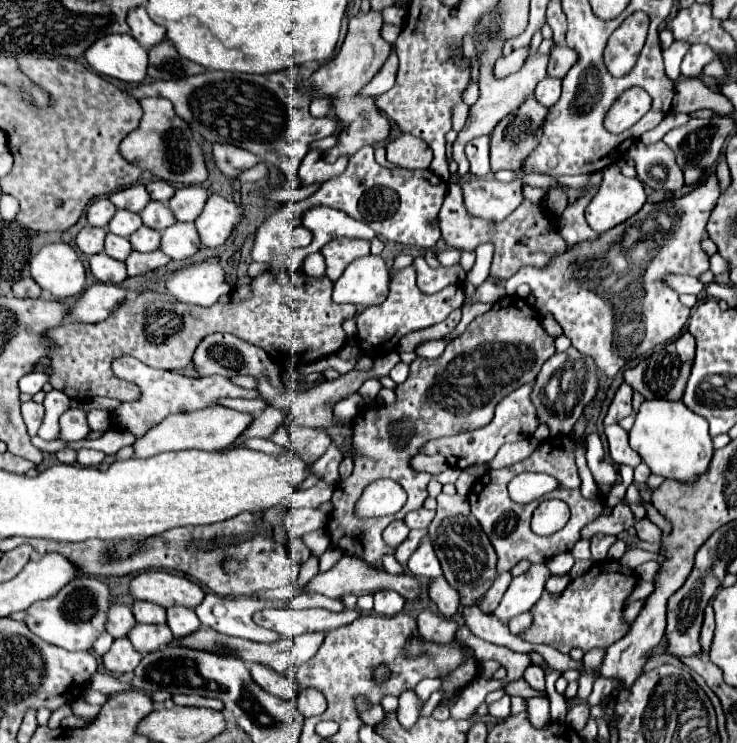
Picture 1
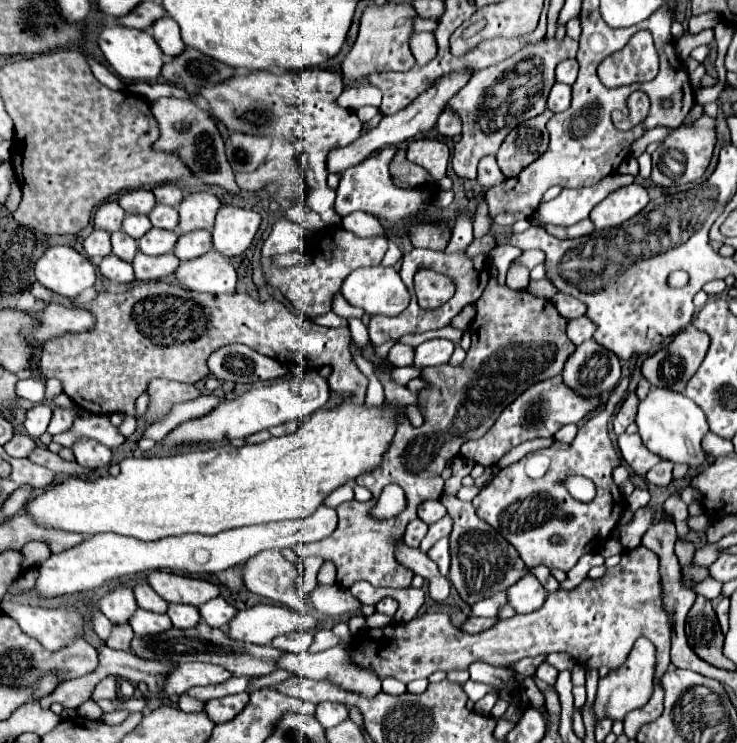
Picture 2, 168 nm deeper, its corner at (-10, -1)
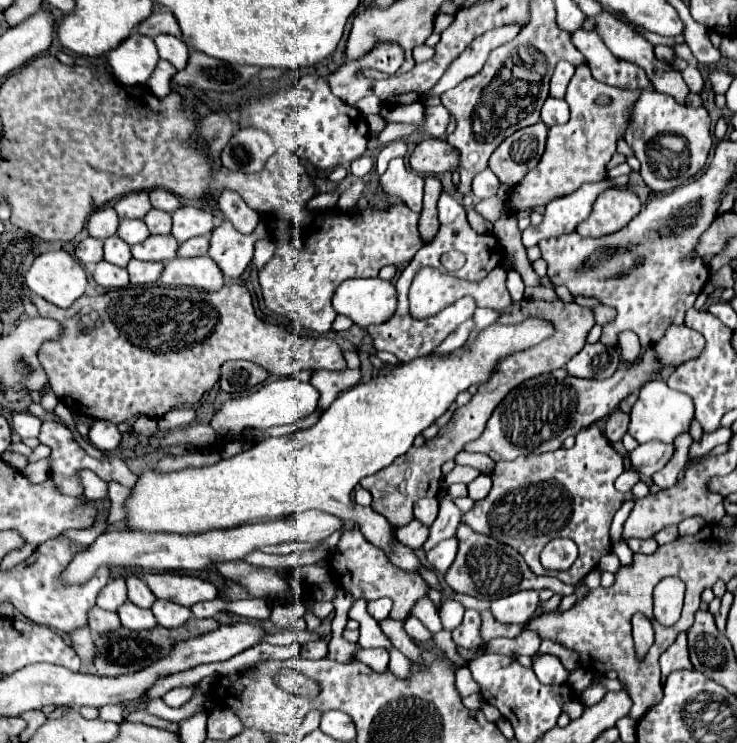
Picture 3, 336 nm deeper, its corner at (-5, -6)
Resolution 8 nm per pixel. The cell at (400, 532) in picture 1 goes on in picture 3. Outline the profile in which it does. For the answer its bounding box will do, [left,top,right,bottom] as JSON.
[397,520,429,550]

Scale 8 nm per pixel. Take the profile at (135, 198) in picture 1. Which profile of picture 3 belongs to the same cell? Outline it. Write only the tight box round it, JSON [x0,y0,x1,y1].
[115,192,151,218]

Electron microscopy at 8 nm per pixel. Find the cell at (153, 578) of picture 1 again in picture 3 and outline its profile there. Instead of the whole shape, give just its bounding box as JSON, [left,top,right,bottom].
[143,572,217,606]

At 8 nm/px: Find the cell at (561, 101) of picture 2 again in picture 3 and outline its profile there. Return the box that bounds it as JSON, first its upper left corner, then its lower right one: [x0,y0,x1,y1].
[541,98,569,128]

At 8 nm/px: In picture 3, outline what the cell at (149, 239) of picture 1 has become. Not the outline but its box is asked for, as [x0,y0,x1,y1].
[131,234,179,262]

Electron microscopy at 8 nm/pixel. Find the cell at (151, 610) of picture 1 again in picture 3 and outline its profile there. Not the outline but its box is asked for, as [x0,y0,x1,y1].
[125,574,155,608]

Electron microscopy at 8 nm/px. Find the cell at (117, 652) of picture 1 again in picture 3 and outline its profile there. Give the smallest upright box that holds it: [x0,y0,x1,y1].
[87,606,121,634]

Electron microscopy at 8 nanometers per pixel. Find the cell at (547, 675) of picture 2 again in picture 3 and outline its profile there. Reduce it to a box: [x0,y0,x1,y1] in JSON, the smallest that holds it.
[533,654,569,684]

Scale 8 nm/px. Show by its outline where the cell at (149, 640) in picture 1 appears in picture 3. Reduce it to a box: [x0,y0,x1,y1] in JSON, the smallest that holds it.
[117,600,157,630]

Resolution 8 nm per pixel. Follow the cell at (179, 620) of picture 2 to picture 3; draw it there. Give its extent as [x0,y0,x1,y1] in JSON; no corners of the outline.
[151,600,191,628]

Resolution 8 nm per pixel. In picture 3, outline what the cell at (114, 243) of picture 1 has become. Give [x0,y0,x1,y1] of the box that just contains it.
[105,236,131,268]

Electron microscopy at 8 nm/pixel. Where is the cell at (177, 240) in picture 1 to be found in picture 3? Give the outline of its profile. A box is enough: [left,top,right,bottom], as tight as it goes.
[177,236,209,258]

